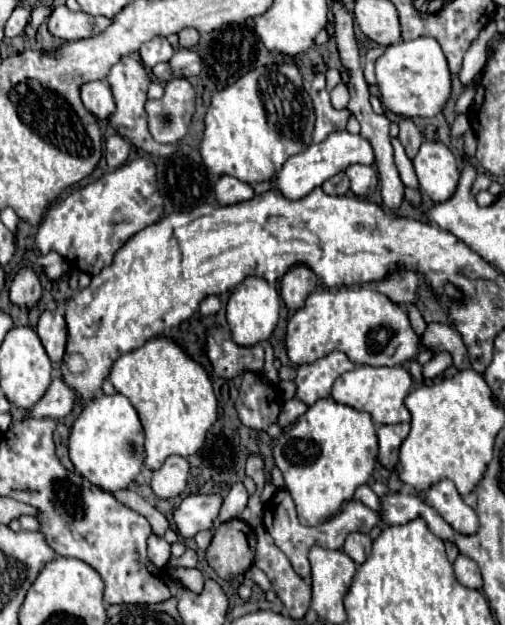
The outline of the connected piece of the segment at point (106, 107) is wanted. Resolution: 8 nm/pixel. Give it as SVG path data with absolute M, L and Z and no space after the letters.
M91 81L81 87L83 105L97 117L109 119L115 113L115 101L109 85L105 81Z

